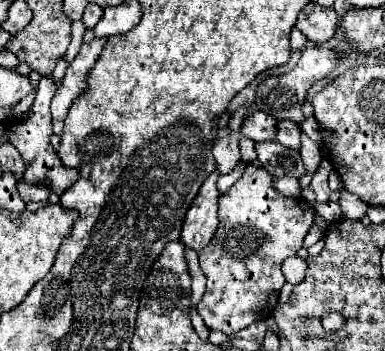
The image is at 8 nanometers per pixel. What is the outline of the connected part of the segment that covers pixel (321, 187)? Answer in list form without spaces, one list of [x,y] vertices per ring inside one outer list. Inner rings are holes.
[[[323,159],[323,163],[317,169],[317,173],[313,175],[313,181],[311,181],[309,189],[315,193],[315,205],[321,205],[321,203],[329,201],[331,191],[329,191],[329,185],[327,185],[327,175],[329,175],[331,169],[333,169],[331,163],[327,159]]]

